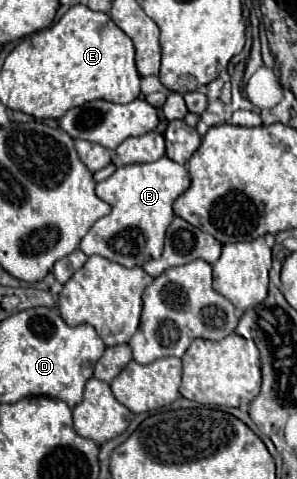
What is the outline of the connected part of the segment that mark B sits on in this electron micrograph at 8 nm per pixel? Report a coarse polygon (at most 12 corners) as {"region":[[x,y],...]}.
{"region":[[163,156],[121,166],[95,194],[111,206],[81,240],[125,268],[163,252],[191,186]]}

